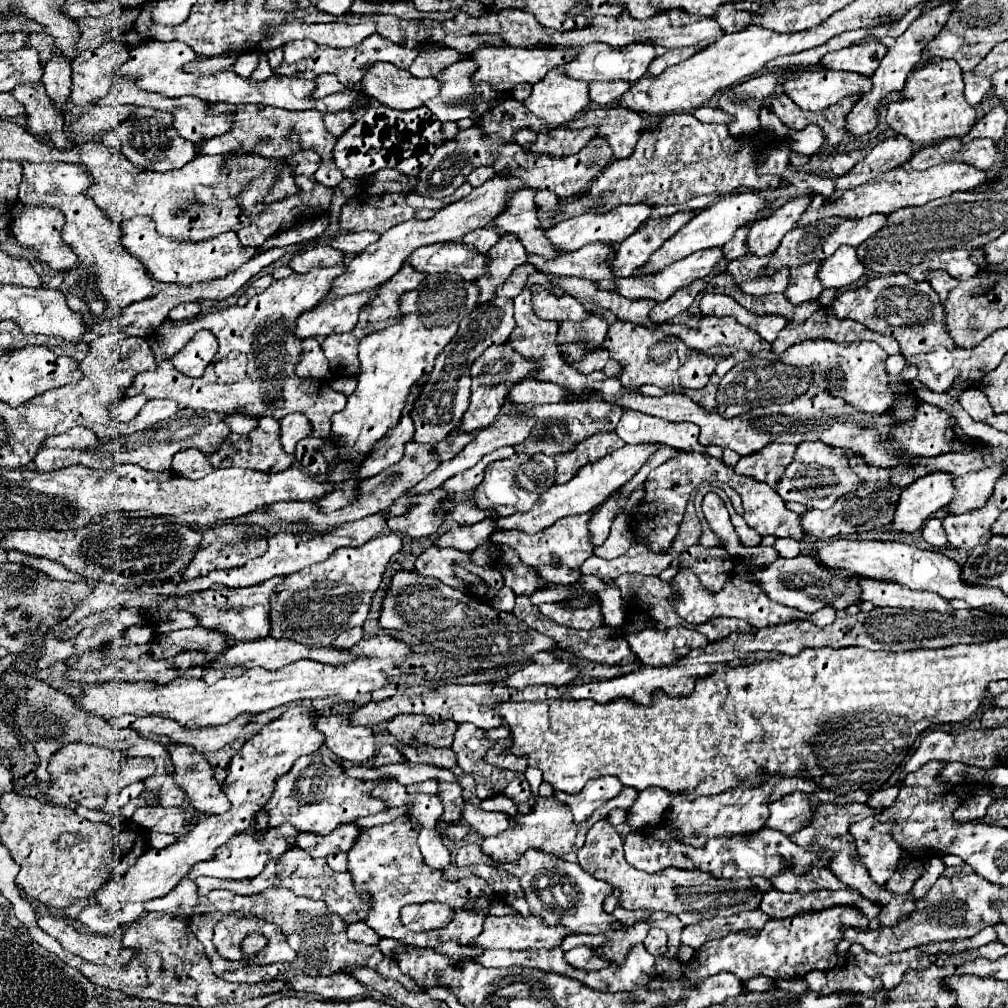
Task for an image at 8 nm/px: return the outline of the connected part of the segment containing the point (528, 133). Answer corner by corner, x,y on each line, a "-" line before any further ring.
522,128
520,134
518,134
518,132
514,134
514,138
516,138
516,142
518,142
522,148
528,150
528,146
532,146
532,142
534,142
534,138
536,138
536,132
534,132
534,130
528,130
528,128

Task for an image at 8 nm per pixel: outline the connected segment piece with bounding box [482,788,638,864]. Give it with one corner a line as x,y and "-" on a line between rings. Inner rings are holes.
624,788
616,798
612,798
610,802
606,802
606,806
600,806
598,810
594,810
594,814
592,814
584,824
574,824
572,812
570,812
568,804
558,804
554,798
540,797
539,800
536,801
536,804
534,804
534,810
531,810
529,814
525,814
529,816
529,818
524,818
524,816
522,816
522,818
513,818
513,816
511,816
509,826
504,832
500,832
498,836
486,838
486,840
482,842
482,852
484,852
484,854
490,854
490,858
492,858
494,862
500,862
500,864
502,864
502,862
514,862
514,860
518,860
518,858
526,852
526,848
548,850
550,854
556,854
556,856
562,856
562,854
568,854
568,852
576,852
576,850
584,844
584,840
586,840
586,830
588,830
598,818
606,818
608,812
614,810
614,808
630,808
630,806
634,804
636,796
638,796
638,790
634,790
634,788

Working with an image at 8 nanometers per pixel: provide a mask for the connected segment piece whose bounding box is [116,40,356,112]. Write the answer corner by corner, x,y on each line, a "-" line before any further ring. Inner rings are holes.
144,42
142,46
136,46
130,50
130,58
116,70
118,78
134,78
134,84
140,90
146,92
158,92
162,96
196,96
200,100
206,102
226,102
226,104
264,104
264,106
278,106
278,108
286,108
286,110
310,110
316,108
320,112
340,112
340,110
348,110
354,100
356,100
356,92
342,92
342,94
332,94
320,100
310,100
310,94
314,92
314,82
312,80
302,80
296,76
280,76
280,74
272,74
268,80
264,82
252,82
250,78
242,78
238,74
234,74
232,68
210,74
210,76
202,76
196,72
186,72
184,66
192,60
198,60
200,56
186,46
184,42

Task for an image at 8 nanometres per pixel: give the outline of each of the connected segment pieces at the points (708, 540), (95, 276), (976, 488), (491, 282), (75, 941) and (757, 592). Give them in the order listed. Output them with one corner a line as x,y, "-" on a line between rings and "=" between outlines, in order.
698,502
698,508
696,508
696,514
698,514
698,518
700,518
700,524
702,524
702,536
700,536
698,544
702,544
704,547
724,547
722,542
719,542
719,538
715,537
712,530
710,530
710,526
706,526
706,522
704,522
704,516
702,516
702,510
700,510
700,502
=
20,162
22,166
22,184
20,184
20,202
44,204
60,208
66,216
62,230
62,240
76,250
80,264
66,272
66,278
60,290
66,294
68,306
82,314
86,324
98,324
108,318
114,318
132,304
136,298
144,298
144,286
152,286
152,278
146,274
142,262
132,258
122,242
118,224
108,220
106,214
94,204
86,194
86,188
92,186
92,176
80,164
32,164
=
994,464
990,468
982,468
978,472
958,476
956,478
958,498
954,498
954,502
950,502
950,506
946,506
946,510
960,514
962,510
982,508
984,502
992,496
994,484
998,482
998,478
1002,476
1004,470
1006,470
1004,464
=
504,234
496,246
490,250
490,270
478,278
478,286
480,286
480,298
478,298
478,304
482,302
488,302
490,298
494,298
494,290
498,284
502,284
510,272
520,266
520,264
526,264
528,260
528,254
522,246
522,242
518,240
516,234
=
42,916
38,920
38,926
54,936
66,952
72,952
88,962
96,964
106,964
106,966
124,966
134,952
126,950
122,946
122,936
124,932
116,932
116,936
100,936
100,934
90,934
90,932
76,932
70,920
66,918
54,918
54,916
=
692,572
676,574
674,580
672,580
672,586
674,586
676,594
678,594
676,612
678,612
680,618
684,618
690,624
700,624
700,622
706,622
706,620
716,618
716,616
742,618
742,620
750,622
754,628
774,626
774,624
780,624
780,622
786,622
786,620
792,620
792,618
810,618
818,626
828,626
830,622
836,620
836,610
834,608
828,608
826,606
826,608
822,608
822,610
818,610
818,612
814,612
814,614
808,616
808,614
804,614
800,610
786,608
782,604
770,602
770,598
758,586
754,586
754,582
742,582
742,578
734,578
734,576
730,576
730,580
726,582
726,586
718,594
712,594
710,590
704,590
700,586
698,578

